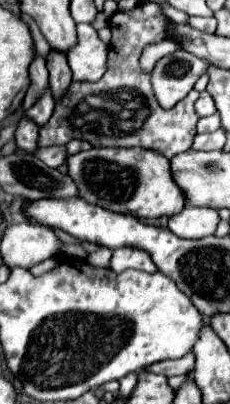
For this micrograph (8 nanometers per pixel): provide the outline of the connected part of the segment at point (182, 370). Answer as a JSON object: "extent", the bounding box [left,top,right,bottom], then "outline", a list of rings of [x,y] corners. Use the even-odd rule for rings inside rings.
{"extent":[147,353,195,377],"outline":[[[191,353],[191,355],[185,355],[183,359],[167,359],[167,361],[153,363],[151,367],[147,367],[147,371],[171,377],[171,375],[185,375],[193,367],[195,367],[195,355]]]}

